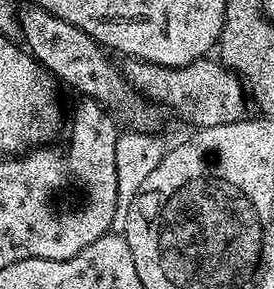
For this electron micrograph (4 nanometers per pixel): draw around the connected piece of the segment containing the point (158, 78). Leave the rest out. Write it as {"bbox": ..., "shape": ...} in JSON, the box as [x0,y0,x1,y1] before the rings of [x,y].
{"bbox":[122,58,249,129],"shape":[[[134,58],[128,59],[126,63],[124,68],[122,65],[122,75],[126,83],[128,80],[143,95],[140,97],[164,109],[172,108],[181,119],[195,124],[191,126],[196,129],[237,122],[248,115],[249,100],[244,93],[243,84],[239,77],[224,68],[218,59],[195,60],[180,68],[166,68],[160,64],[148,64],[146,60]]]}

